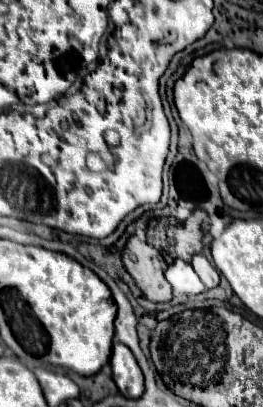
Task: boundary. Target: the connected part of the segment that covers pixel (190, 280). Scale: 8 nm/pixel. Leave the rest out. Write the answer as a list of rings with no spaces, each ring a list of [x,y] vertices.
[[[177,259],[165,273],[167,281],[171,283],[175,293],[183,293],[183,295],[199,295],[205,291],[205,285],[201,283],[201,279],[197,277],[197,273],[193,271],[193,267],[189,263],[185,263],[183,259]]]

